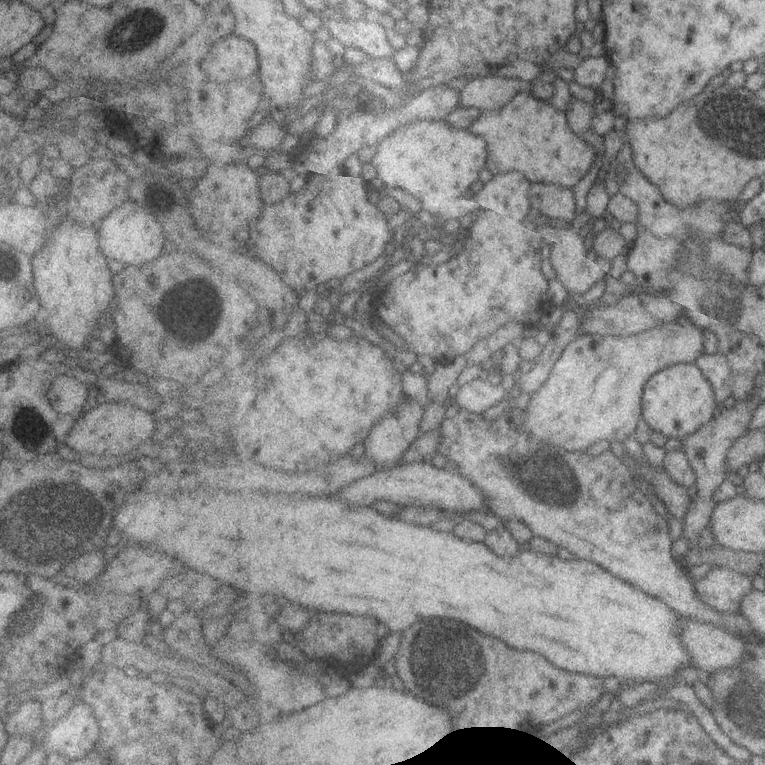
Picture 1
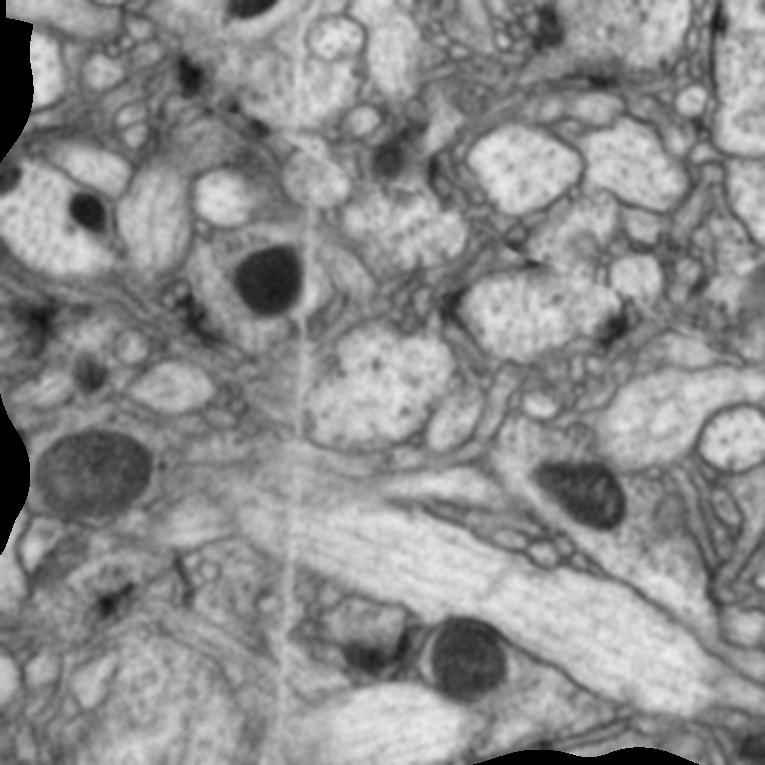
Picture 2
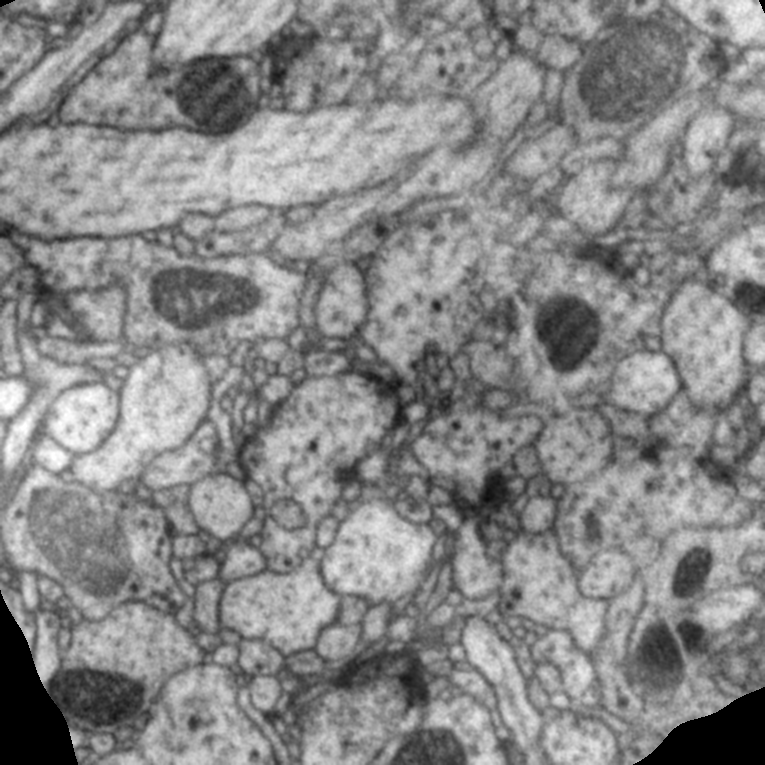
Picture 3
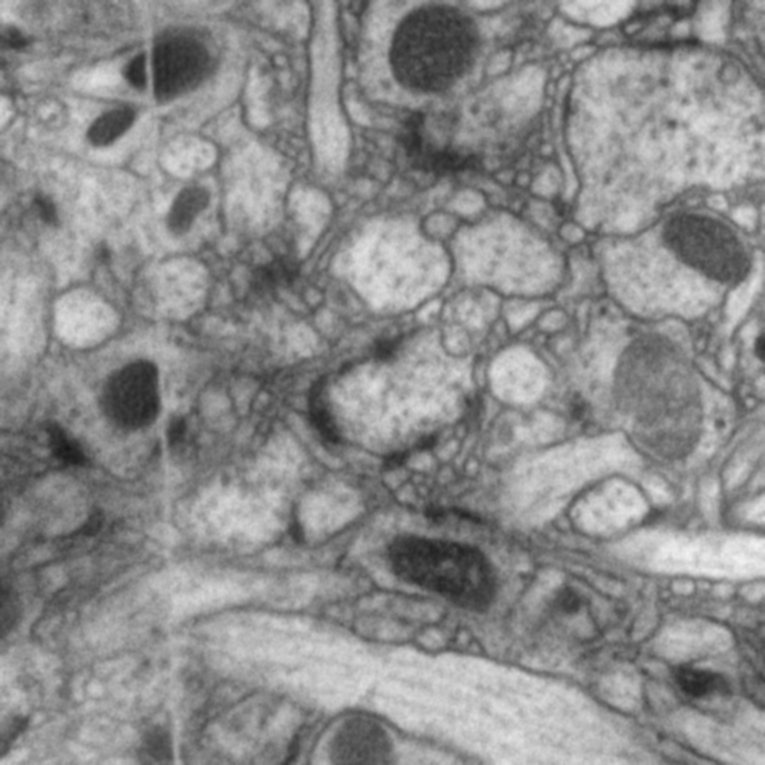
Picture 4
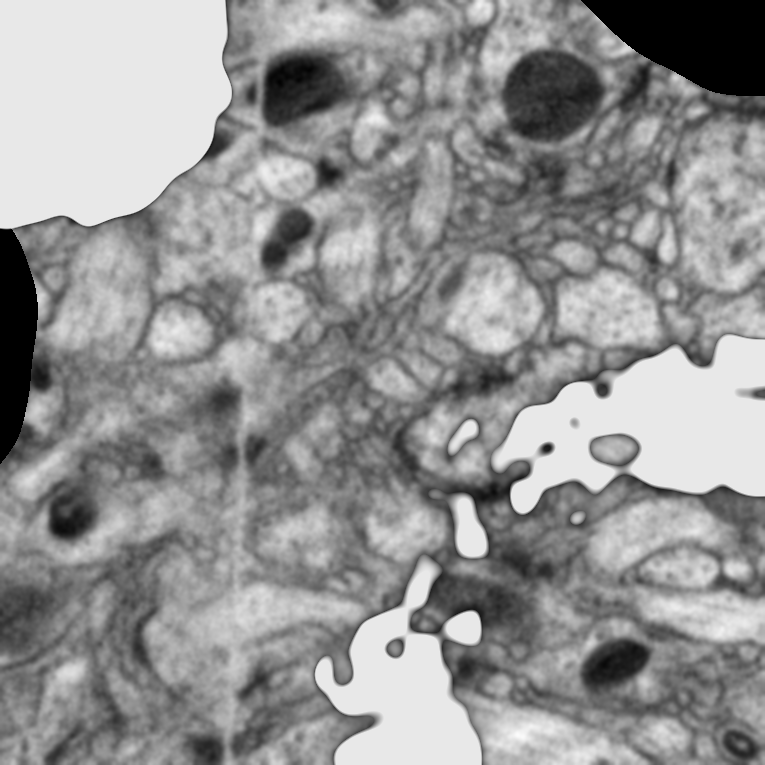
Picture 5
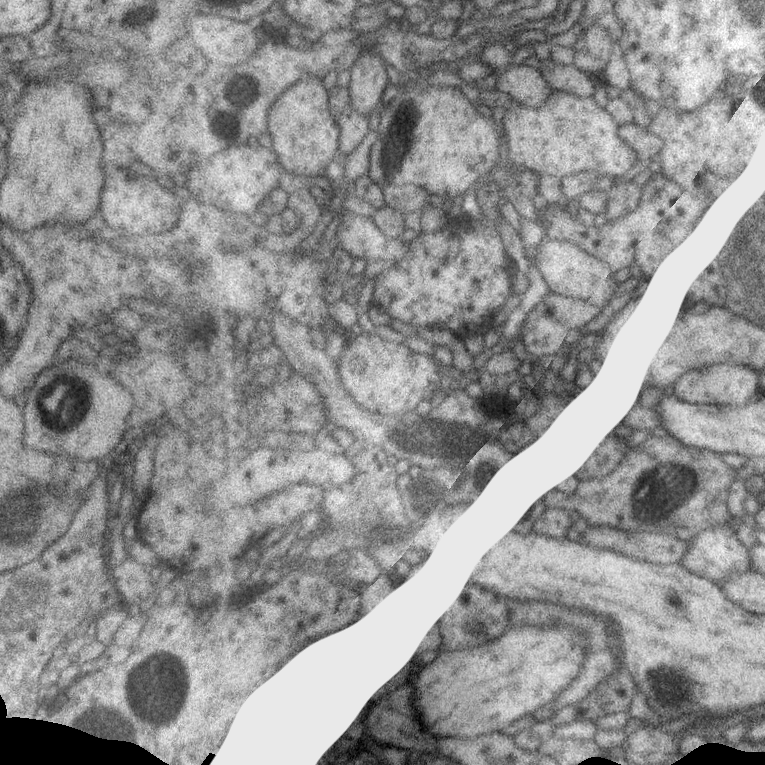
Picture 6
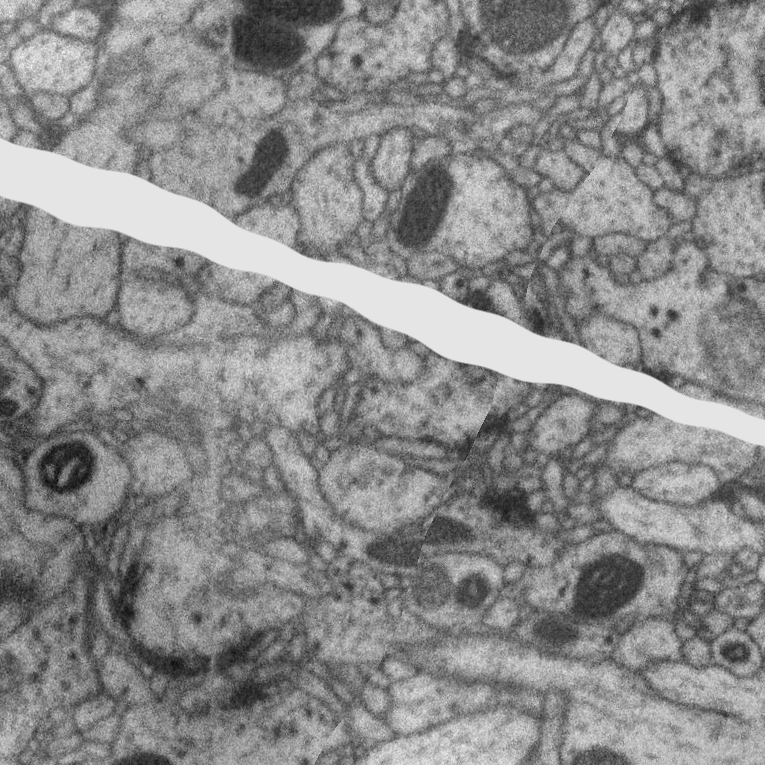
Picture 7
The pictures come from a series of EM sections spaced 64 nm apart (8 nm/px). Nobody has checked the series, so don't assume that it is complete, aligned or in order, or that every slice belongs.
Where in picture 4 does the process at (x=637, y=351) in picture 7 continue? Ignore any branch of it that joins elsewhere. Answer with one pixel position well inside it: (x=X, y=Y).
(x=518, y=377)

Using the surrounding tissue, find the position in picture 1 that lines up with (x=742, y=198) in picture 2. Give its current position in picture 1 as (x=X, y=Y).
(x=653, y=161)

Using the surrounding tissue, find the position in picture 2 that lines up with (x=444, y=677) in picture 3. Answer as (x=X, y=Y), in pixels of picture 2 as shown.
(x=525, y=26)

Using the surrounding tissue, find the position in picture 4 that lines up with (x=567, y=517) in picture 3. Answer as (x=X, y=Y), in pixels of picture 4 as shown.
(x=202, y=226)

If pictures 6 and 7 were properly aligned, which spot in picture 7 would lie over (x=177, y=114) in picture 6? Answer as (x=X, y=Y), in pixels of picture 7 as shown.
(x=208, y=170)

